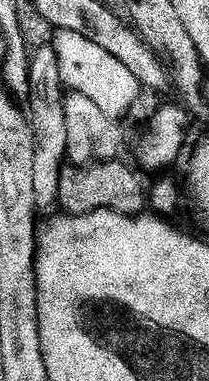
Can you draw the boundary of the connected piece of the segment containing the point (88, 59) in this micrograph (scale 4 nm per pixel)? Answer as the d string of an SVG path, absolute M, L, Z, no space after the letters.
M59 32L57 38L63 43L59 52L59 65L63 71L64 85L70 91L85 94L101 110L105 110L105 114L123 118L139 100L141 85L138 78L129 72L128 67L121 66L121 62L113 58L113 54L105 54L101 46L89 42L89 38L81 38L81 34Z

